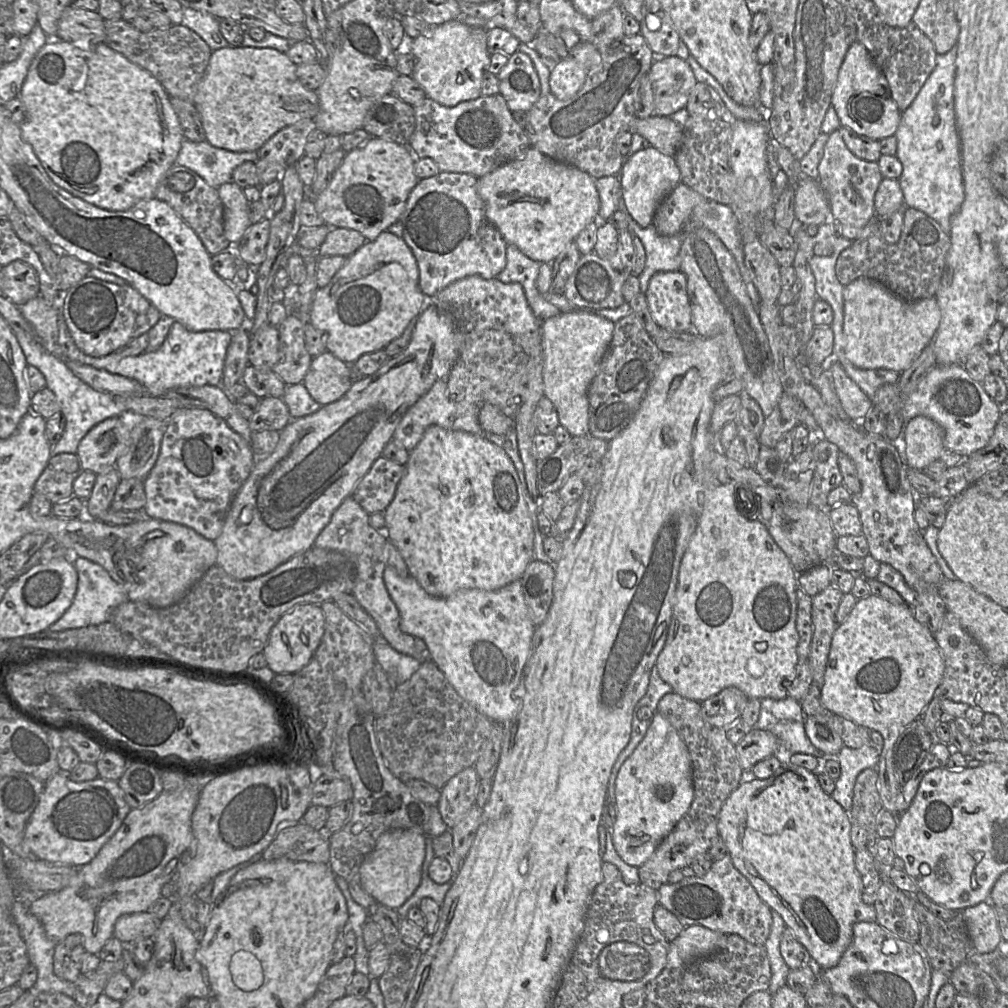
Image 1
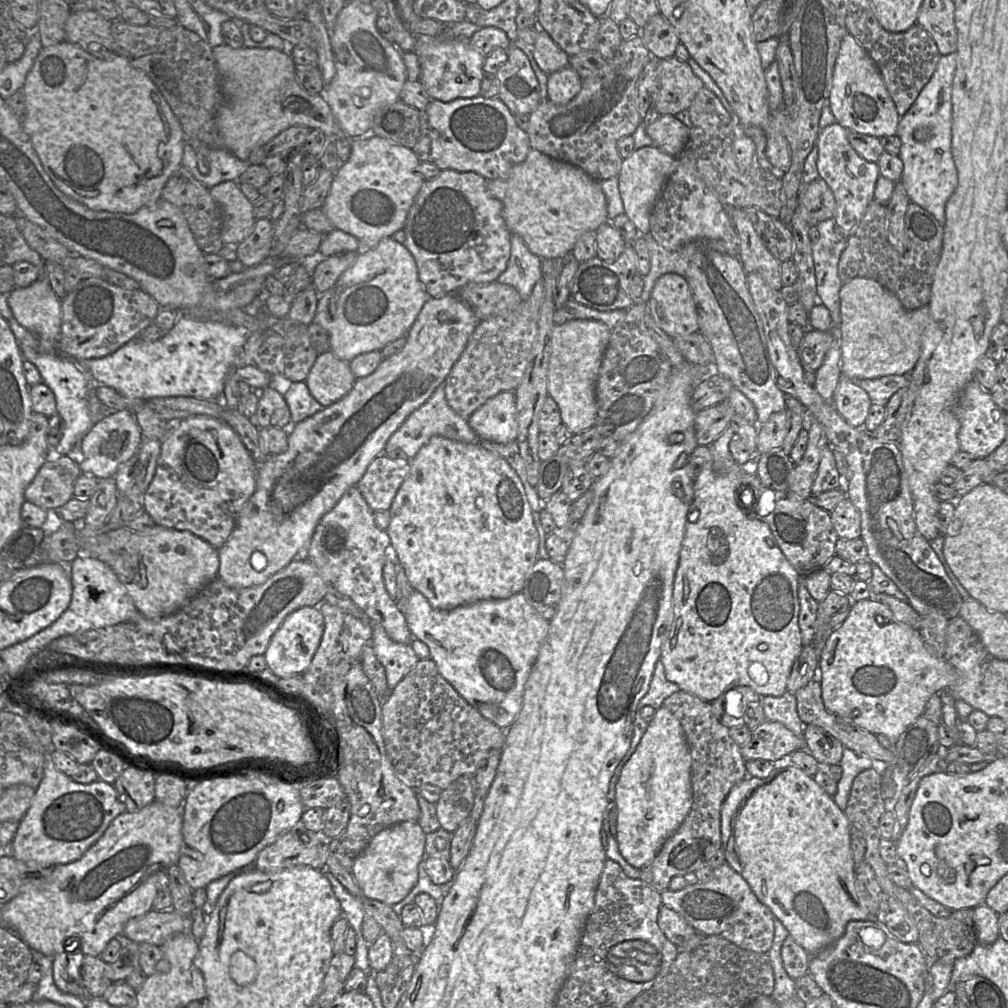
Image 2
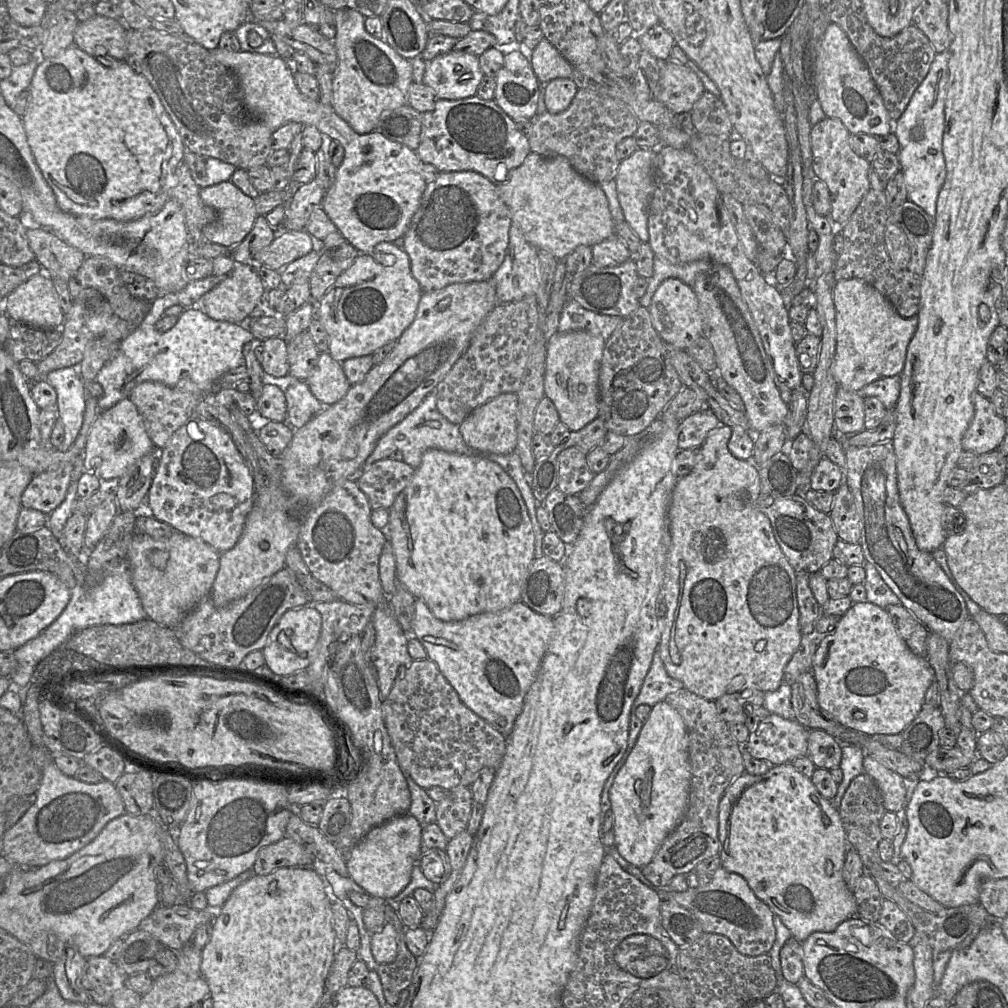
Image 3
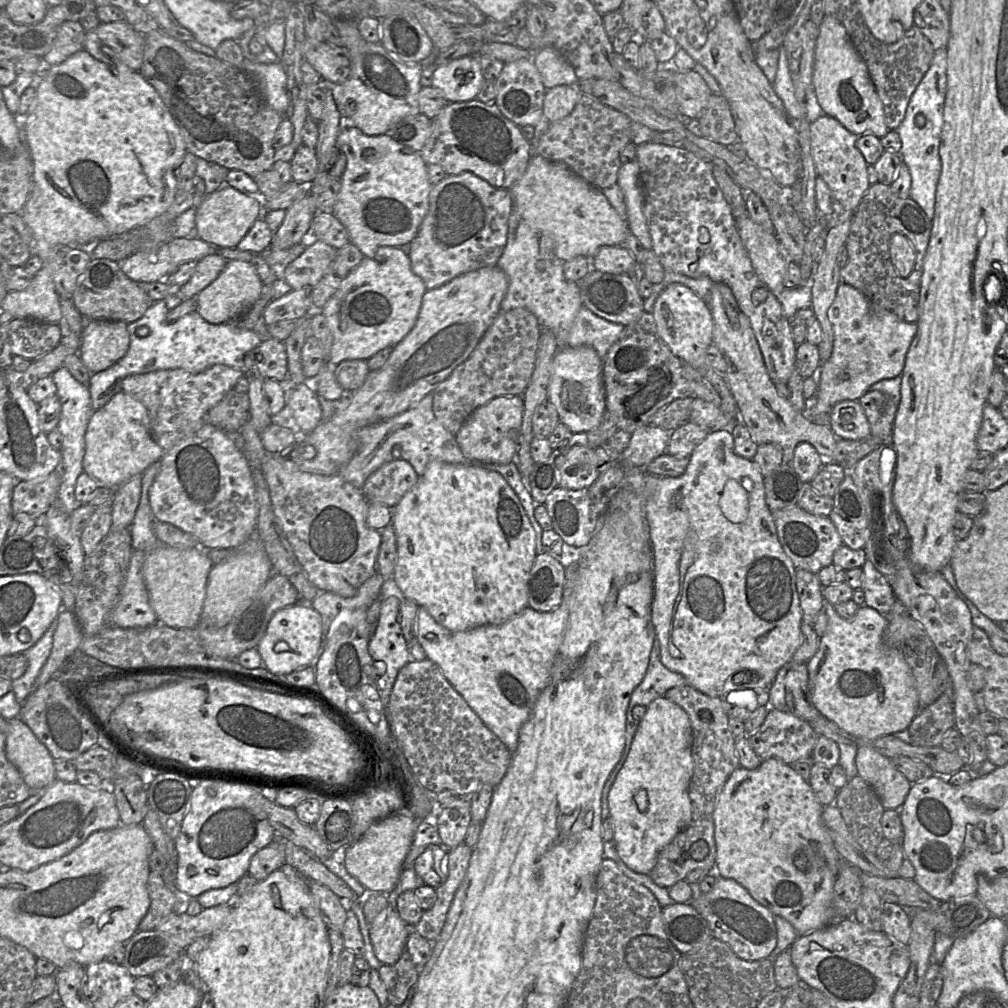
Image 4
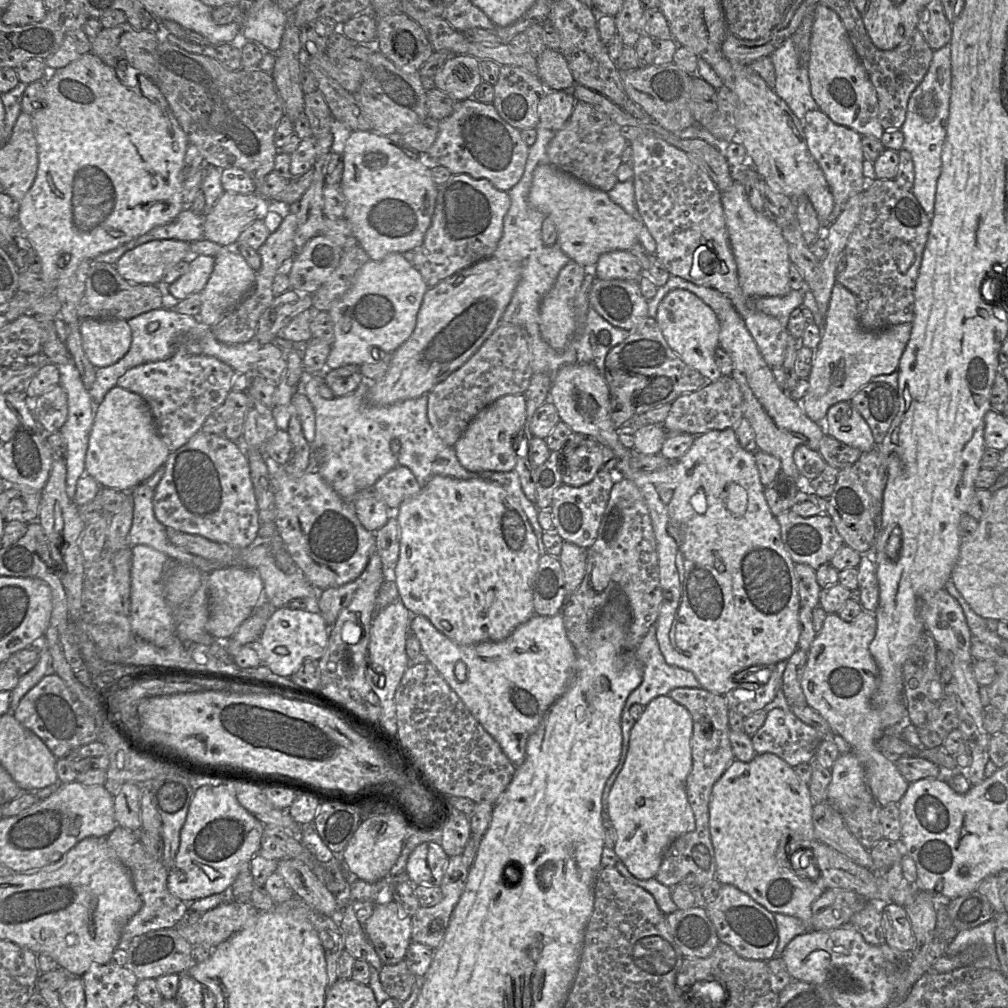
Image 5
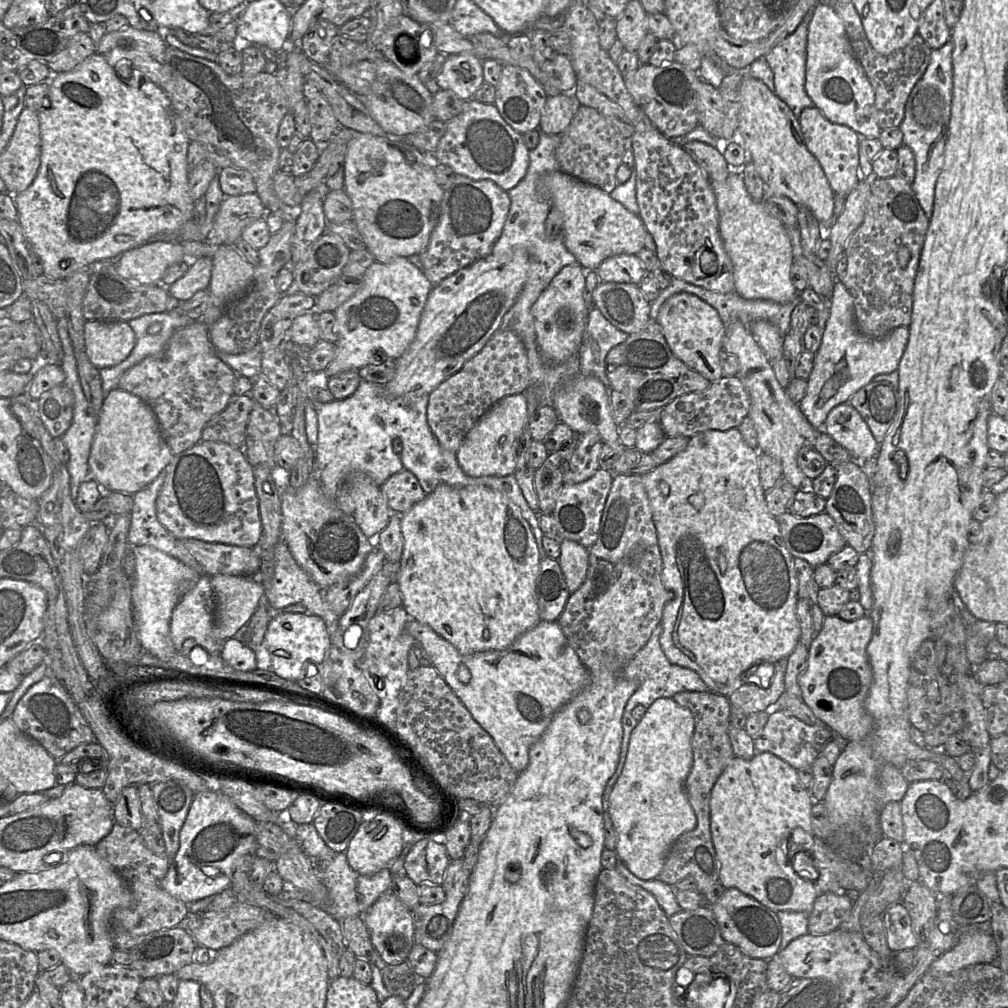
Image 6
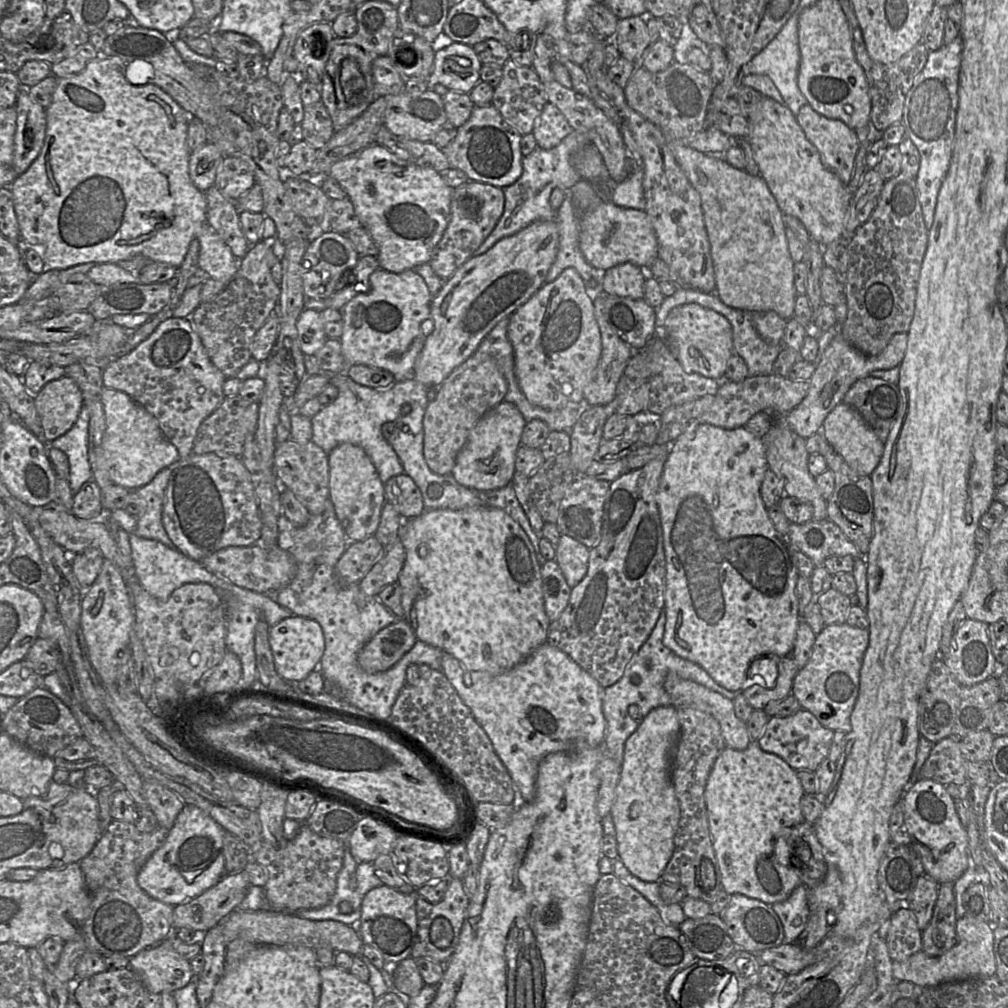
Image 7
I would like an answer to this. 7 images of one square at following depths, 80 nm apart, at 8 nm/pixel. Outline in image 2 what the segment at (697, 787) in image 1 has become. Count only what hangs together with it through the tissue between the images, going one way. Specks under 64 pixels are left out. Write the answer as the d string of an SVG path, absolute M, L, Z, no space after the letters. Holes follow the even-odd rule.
M679 690L663 701L679 720L692 759L692 805L676 831L665 840L654 859L640 869L640 879L662 892L676 875L696 872L702 862L721 849L720 811L730 790L747 775L740 746L729 735L729 728L713 715L710 703L688 692Z

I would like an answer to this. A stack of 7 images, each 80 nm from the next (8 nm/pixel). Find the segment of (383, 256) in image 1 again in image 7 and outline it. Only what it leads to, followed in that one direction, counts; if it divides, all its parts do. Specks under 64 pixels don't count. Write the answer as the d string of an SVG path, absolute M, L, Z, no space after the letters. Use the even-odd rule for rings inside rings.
M378 268L369 277L370 289L358 293L343 308L340 309L343 318L343 331L339 338L342 354L347 366L364 364L388 370L395 381L413 379L414 365L423 348L426 337L433 329L431 318L431 303L433 296L425 280L415 269L401 273L393 273Z

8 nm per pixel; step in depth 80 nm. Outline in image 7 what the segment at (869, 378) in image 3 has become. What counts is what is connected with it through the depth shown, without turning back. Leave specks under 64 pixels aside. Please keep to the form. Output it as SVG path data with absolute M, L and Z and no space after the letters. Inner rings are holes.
M846 299L834 306L838 323L838 332L826 348L821 360L816 364L810 380L810 388L804 399L785 415L781 415L789 428L799 436L807 439L816 432L820 432L826 416L836 405L843 402L843 398L850 387L859 379L870 376L874 370L889 370L899 366L902 362L908 335L905 332L896 333L890 339L886 348L876 356L866 356L854 349L841 335L840 326L847 316Z

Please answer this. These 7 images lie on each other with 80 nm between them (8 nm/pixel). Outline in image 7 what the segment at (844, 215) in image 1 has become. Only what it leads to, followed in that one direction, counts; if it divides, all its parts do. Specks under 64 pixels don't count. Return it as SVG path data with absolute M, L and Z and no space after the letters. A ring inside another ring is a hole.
M809 103L800 108L795 118L805 137L818 150L824 166L847 185L858 151L855 130L841 120L817 113Z

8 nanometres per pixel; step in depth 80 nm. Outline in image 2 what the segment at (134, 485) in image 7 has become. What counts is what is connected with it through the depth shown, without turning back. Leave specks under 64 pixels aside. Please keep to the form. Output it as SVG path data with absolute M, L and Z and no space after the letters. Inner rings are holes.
M117 411L95 423L80 441L80 455L76 457L82 473L98 479L114 478L118 468L138 451L143 436L134 412Z

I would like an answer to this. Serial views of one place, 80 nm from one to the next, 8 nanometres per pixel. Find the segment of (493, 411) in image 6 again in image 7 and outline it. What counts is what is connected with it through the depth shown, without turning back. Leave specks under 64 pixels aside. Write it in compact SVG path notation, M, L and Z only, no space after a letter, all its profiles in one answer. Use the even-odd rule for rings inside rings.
M501 401L489 410L471 429L464 447L458 453L452 469L456 482L464 487L491 491L511 484L515 472L516 451L526 421L511 402Z

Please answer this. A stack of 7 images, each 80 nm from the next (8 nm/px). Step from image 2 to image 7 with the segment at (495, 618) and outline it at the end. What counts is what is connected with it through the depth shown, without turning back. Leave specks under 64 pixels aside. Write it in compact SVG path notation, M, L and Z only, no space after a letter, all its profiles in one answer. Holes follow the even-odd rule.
M548 642L503 674L468 671L472 683L470 687L464 684L463 666L446 652L441 655L441 672L490 739L514 783L521 803L534 800L538 769L545 756L598 748L604 744L604 688L565 652Z

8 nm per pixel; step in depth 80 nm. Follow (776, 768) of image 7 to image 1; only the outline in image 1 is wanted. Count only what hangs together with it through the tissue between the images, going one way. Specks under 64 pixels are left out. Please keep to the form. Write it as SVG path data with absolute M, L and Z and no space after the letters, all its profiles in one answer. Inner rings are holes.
M784 763L772 776L766 779L746 777L723 803L717 822L718 834L723 840L727 854L733 865L749 881L759 897L775 910L783 919L786 927L790 928L796 939L806 948L812 958L812 964L818 970L836 966L843 953L853 939L853 925L857 922L876 922L877 916L873 905L867 904L862 898L862 882L855 867L855 853L851 844L850 816L831 795L825 793L817 780L816 772L801 766Z

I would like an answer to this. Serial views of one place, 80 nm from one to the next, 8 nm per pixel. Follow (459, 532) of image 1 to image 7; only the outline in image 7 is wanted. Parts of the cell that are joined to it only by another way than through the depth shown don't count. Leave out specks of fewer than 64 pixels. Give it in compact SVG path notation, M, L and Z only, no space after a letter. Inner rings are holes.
M483 506L456 511L443 509L424 511L415 518L403 520L399 528L399 538L405 550L405 561L397 579L397 584L401 590L402 619L413 630L418 641L452 655L466 671L482 671L491 675L500 675L509 671L547 642L551 621L544 606L541 566L529 537L506 512L498 508Z

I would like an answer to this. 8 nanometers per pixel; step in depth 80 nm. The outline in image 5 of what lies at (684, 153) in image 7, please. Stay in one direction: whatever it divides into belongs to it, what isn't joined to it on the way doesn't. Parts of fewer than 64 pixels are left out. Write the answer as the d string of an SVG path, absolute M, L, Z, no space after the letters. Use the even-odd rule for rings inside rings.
M734 181L726 191L721 192L721 204L743 293L751 298L788 294L792 290L788 279L788 247L775 220L764 212L753 209L743 184L738 181Z

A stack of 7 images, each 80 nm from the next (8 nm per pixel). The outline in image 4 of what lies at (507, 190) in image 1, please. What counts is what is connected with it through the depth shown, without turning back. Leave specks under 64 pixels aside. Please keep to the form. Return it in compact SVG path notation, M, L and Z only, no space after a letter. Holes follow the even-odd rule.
M532 155L522 176L509 188L513 206L522 219L540 234L548 234L555 241L555 255L568 261L576 256L592 258L602 246L622 245L630 231L626 220L622 219L610 204L602 190L589 184L575 174L566 164Z

